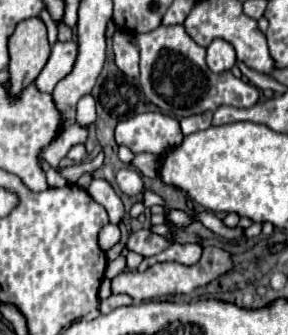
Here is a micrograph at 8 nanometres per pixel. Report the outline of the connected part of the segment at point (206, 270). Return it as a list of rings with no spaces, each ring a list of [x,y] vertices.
[[[205,247],[199,263],[185,267],[179,263],[157,263],[149,267],[149,271],[139,273],[139,271],[123,271],[117,277],[111,279],[111,293],[127,293],[135,299],[135,303],[149,301],[155,297],[165,297],[165,295],[175,295],[175,293],[191,293],[197,287],[207,285],[209,281],[217,279],[219,275],[227,273],[231,269],[231,255],[223,249],[217,247]]]

